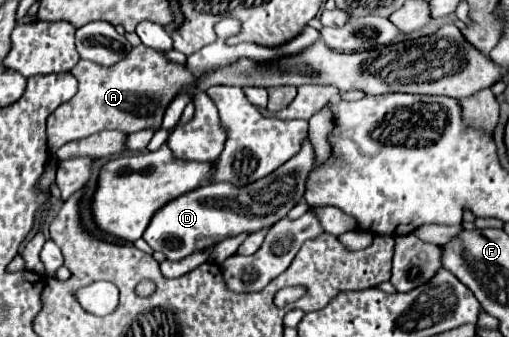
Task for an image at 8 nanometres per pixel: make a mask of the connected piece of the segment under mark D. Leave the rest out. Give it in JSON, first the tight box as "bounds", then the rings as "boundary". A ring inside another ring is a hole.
{"bounds":[142,138,314,260],"boundary":[[[308,138],[302,142],[302,150],[268,178],[242,188],[226,182],[198,186],[198,190],[190,190],[190,194],[182,194],[182,198],[174,198],[174,202],[166,202],[166,206],[162,206],[150,220],[142,238],[152,246],[152,250],[164,252],[168,260],[180,260],[194,250],[202,250],[240,232],[256,232],[264,226],[272,226],[302,200],[310,170],[314,170],[314,148]]]}

